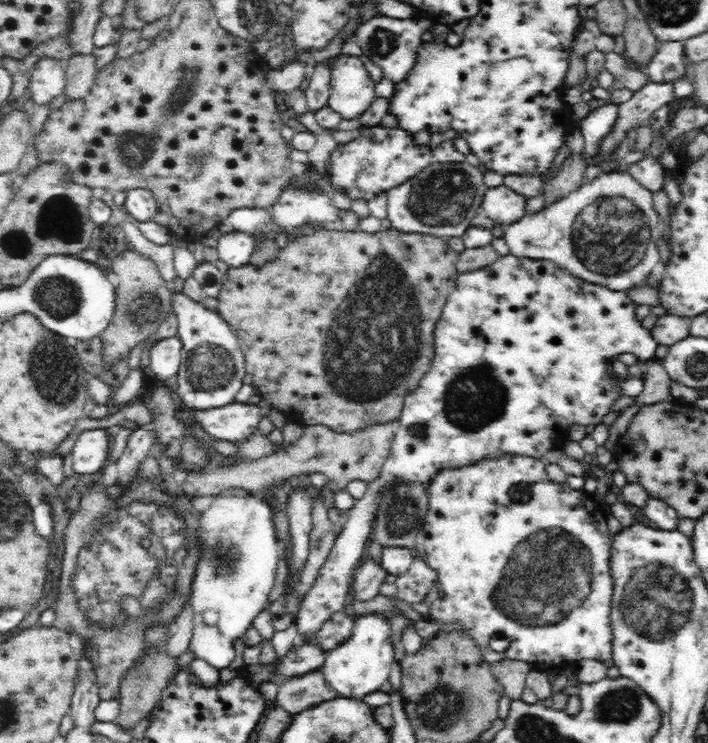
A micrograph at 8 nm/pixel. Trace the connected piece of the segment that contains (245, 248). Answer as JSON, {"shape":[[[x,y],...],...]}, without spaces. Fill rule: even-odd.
{"shape":[[[241,232],[223,233],[216,246],[219,259],[232,268],[248,264],[258,237],[246,236]]]}

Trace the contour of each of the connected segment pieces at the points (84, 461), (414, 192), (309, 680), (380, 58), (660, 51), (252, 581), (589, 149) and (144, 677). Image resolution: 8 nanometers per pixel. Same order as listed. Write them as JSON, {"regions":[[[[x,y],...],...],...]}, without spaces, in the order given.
{"regions":[[[[104,429],[82,430],[72,448],[74,472],[92,474],[107,464],[111,438]]],[[[466,161],[461,163],[432,162],[426,171],[420,172],[420,175],[392,188],[385,194],[387,218],[392,228],[403,233],[422,233],[445,239],[451,236],[460,237],[468,228],[470,220],[476,216],[486,189],[483,174],[476,166]]],[[[317,668],[306,674],[290,677],[279,685],[278,706],[290,714],[300,712],[310,705],[320,701],[339,697],[336,687],[328,683],[322,668]]],[[[376,14],[356,27],[353,41],[360,46],[363,54],[368,56],[371,62],[381,67],[386,78],[397,83],[412,68],[417,48],[423,43],[422,35],[434,28],[433,23],[425,19],[400,19]]],[[[661,40],[644,72],[650,81],[671,84],[675,80],[683,80],[686,61],[683,41]]],[[[229,491],[216,495],[214,497],[214,502],[211,507],[204,512],[202,526],[200,526],[198,536],[200,536],[200,541],[202,541],[202,548],[200,548],[200,561],[198,562],[196,570],[196,580],[193,580],[192,584],[192,637],[190,638],[190,643],[188,644],[187,651],[192,654],[194,660],[198,660],[214,670],[222,670],[230,666],[231,662],[235,659],[236,650],[234,649],[234,644],[242,639],[244,635],[247,634],[248,630],[253,627],[253,622],[255,618],[258,618],[262,611],[266,609],[266,604],[268,596],[270,596],[270,590],[272,590],[276,564],[280,559],[280,546],[275,537],[275,530],[272,526],[272,519],[270,519],[269,509],[262,503],[261,500],[257,500],[250,495],[249,492],[245,491]]],[[[606,102],[598,108],[592,108],[580,121],[578,127],[586,140],[585,152],[595,156],[597,138],[602,136],[614,124],[617,115],[617,104]]],[[[152,628],[148,632],[148,639],[154,644],[159,644],[160,652],[144,659],[139,667],[128,672],[127,679],[123,681],[123,686],[120,688],[120,697],[118,698],[120,703],[122,703],[120,716],[116,718],[118,723],[135,726],[140,719],[150,714],[161,700],[163,691],[167,688],[167,682],[176,673],[175,659],[164,653],[164,646],[168,642],[168,638],[170,638],[170,631],[165,630],[165,628]]]]}

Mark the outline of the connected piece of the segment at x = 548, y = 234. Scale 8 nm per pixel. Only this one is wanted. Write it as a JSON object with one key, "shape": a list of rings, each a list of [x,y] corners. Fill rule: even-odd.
{"shape":[[[614,169],[608,173],[601,173],[597,178],[594,178],[594,180],[584,182],[578,190],[571,192],[568,196],[558,200],[558,202],[554,202],[554,204],[551,204],[548,208],[543,208],[541,211],[532,215],[524,214],[522,218],[512,223],[508,222],[502,225],[502,238],[506,240],[506,244],[509,246],[509,253],[518,258],[551,260],[558,268],[568,271],[583,281],[603,286],[614,292],[630,292],[630,290],[634,290],[634,288],[650,286],[650,280],[652,280],[652,274],[654,274],[656,266],[663,264],[660,242],[662,242],[662,238],[667,238],[668,231],[669,225],[662,221],[660,214],[658,214],[656,208],[654,208],[654,193],[646,190],[646,188],[627,171]]]}

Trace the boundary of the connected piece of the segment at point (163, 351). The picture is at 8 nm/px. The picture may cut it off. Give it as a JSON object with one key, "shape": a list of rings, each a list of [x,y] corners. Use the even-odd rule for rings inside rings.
{"shape":[[[177,335],[163,338],[149,350],[151,374],[166,381],[179,372],[181,360],[181,340]]]}

